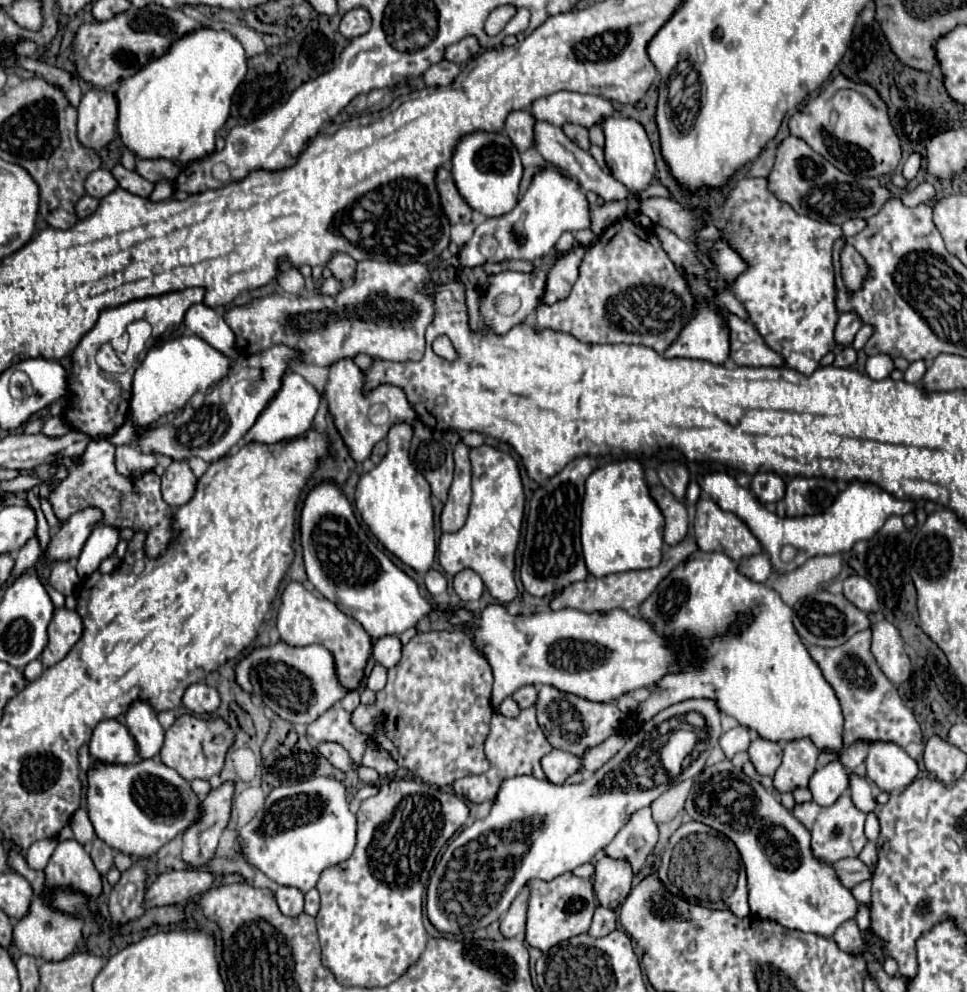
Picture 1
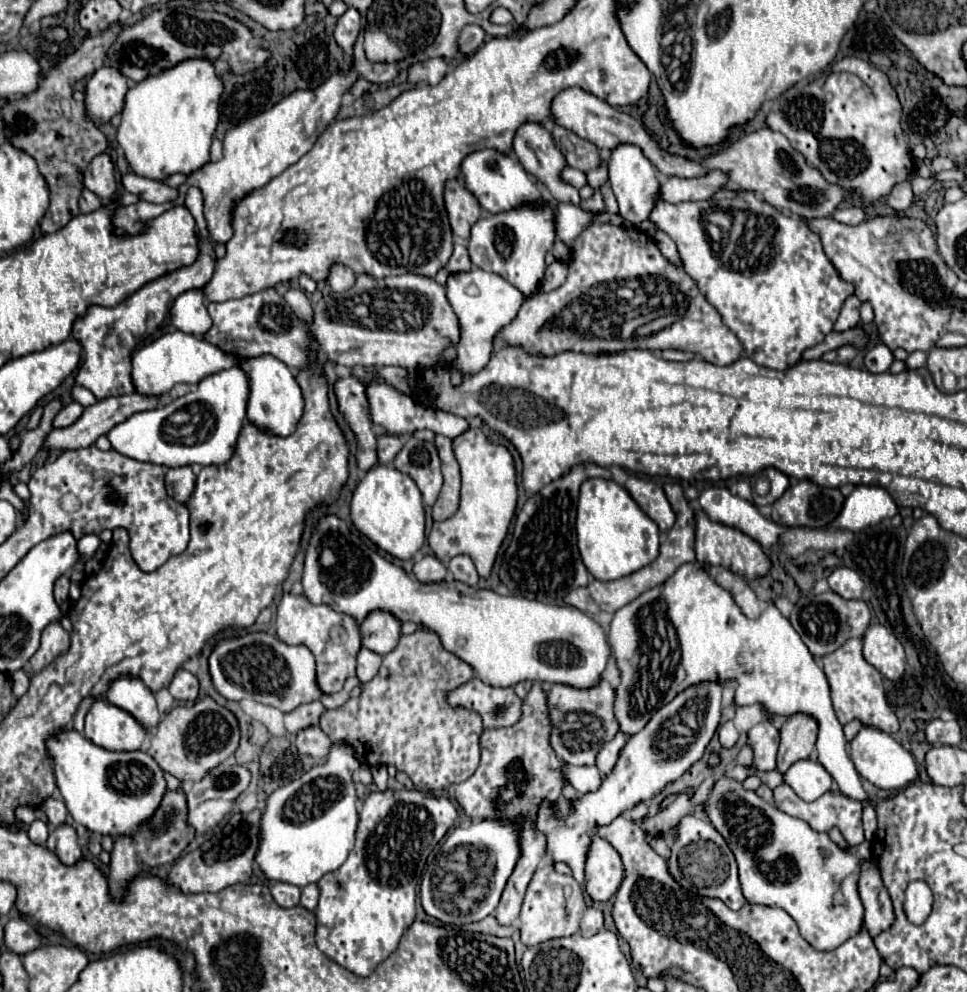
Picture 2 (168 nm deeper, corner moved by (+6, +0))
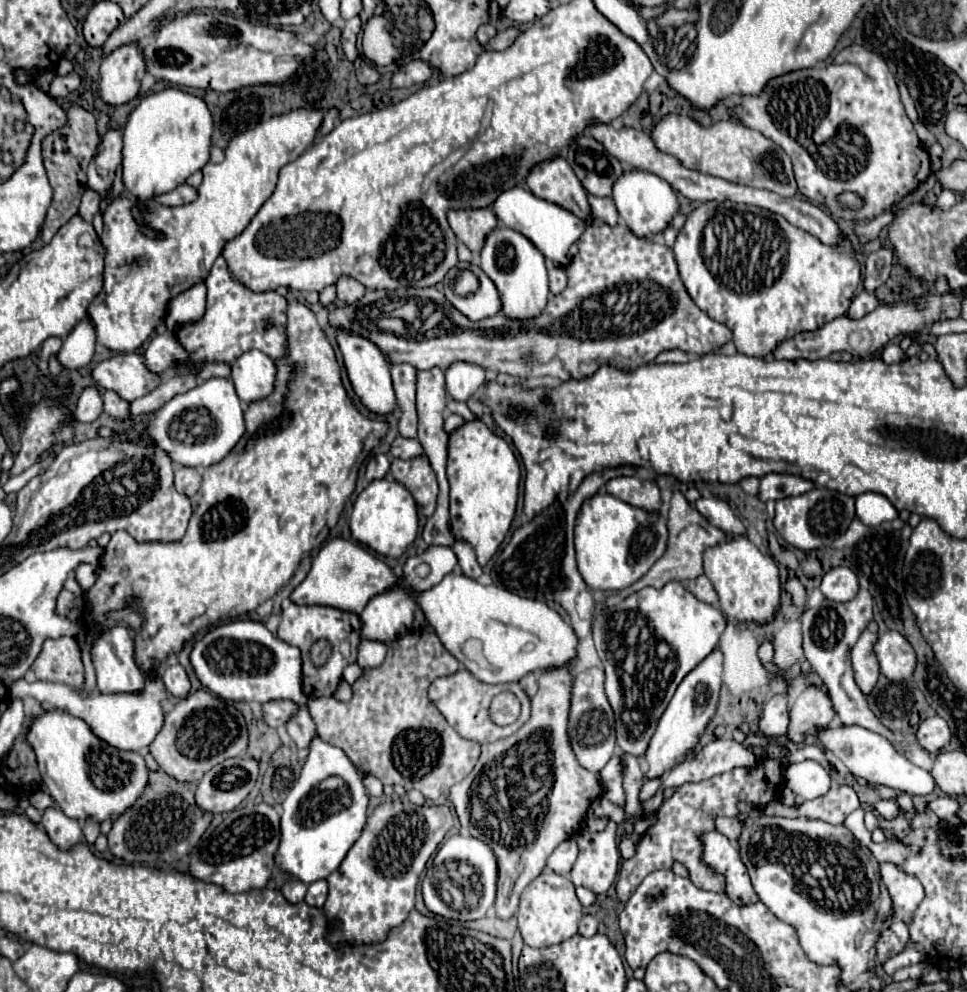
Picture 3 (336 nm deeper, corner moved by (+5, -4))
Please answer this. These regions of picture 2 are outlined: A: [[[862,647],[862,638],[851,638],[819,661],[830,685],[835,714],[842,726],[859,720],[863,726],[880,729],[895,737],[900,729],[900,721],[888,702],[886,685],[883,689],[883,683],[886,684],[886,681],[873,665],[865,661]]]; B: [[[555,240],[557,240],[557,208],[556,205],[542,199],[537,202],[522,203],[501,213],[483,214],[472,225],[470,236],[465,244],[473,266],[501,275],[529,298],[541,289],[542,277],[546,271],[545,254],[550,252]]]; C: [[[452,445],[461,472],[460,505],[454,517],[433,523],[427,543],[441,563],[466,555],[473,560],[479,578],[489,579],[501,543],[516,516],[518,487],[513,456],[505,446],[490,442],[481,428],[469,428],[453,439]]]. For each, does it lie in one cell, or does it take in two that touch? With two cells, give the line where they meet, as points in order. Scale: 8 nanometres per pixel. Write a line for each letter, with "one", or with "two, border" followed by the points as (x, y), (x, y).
A: one
B: one
C: one

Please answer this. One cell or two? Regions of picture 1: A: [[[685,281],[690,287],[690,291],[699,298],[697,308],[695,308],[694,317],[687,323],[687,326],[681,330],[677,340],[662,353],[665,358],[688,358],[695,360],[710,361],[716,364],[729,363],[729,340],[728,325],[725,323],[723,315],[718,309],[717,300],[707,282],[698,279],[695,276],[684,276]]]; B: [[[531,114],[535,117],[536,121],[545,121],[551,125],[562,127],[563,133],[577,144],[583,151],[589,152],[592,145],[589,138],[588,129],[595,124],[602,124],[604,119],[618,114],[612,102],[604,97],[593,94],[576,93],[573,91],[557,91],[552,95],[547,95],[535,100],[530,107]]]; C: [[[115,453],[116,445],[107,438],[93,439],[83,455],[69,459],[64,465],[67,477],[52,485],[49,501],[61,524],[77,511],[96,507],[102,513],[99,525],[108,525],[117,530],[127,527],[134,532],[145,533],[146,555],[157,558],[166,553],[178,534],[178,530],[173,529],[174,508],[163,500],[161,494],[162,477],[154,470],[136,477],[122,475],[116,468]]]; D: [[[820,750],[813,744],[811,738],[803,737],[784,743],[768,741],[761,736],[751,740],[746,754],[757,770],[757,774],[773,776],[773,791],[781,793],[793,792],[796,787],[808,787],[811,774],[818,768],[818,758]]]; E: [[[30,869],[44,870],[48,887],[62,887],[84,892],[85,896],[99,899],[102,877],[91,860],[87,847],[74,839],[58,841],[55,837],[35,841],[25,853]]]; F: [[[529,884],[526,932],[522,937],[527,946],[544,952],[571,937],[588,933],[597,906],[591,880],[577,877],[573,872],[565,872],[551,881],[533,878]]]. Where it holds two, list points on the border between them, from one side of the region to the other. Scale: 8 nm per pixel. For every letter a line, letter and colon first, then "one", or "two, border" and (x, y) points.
A: one
B: two, border (561, 126), (571, 122), (580, 124), (587, 129)
C: one
D: two, border (783, 743), (780, 763), (773, 776)
E: two, border (58, 841), (50, 855), (44, 869)
F: one

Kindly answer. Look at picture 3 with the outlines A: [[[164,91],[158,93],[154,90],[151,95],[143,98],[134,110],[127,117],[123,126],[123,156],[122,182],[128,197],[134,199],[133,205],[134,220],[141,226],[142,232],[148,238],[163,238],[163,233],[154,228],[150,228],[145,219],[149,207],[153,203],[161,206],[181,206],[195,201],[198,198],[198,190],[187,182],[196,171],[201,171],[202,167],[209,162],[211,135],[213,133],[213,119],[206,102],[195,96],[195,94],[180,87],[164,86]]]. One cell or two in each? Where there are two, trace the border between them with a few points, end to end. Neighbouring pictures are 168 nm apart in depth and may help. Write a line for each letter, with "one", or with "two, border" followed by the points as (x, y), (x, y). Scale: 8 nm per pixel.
A: two, border (186, 182), (182, 182), (168, 192), (162, 193), (155, 200), (156, 202)

